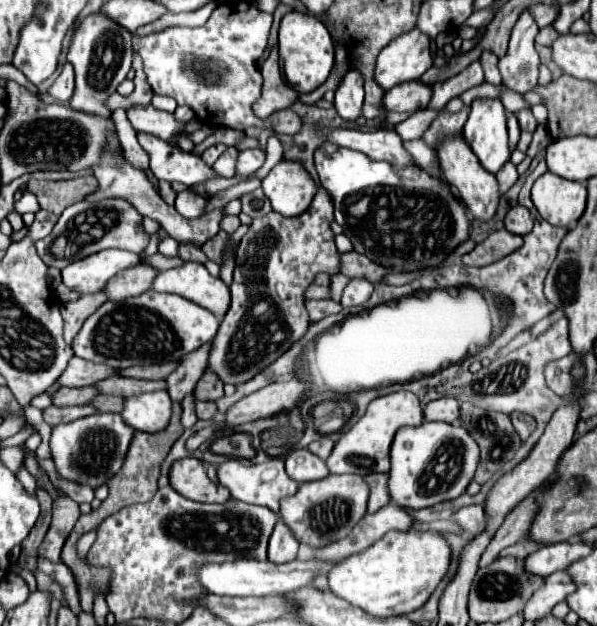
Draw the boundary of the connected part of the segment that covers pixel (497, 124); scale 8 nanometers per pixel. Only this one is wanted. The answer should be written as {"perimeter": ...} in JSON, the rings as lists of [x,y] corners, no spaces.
{"perimeter":[[[476,98],[462,132],[488,172],[496,174],[510,160],[506,110],[498,98]]]}

